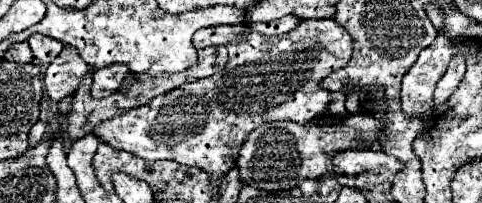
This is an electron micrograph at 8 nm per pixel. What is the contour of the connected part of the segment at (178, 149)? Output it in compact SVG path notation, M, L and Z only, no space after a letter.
M303 19L293 31L277 37L255 33L247 23L215 25L199 29L195 33L195 43L225 45L229 49L229 61L225 69L211 77L183 83L181 87L151 99L143 107L99 123L93 129L95 137L113 149L123 149L149 161L171 159L187 167L199 167L213 177L223 177L235 167L245 137L259 125L269 121L295 121L303 125L323 113L323 109L329 105L329 91L321 87L321 81L337 69L335 61L349 61L353 51L351 35L333 19Z

